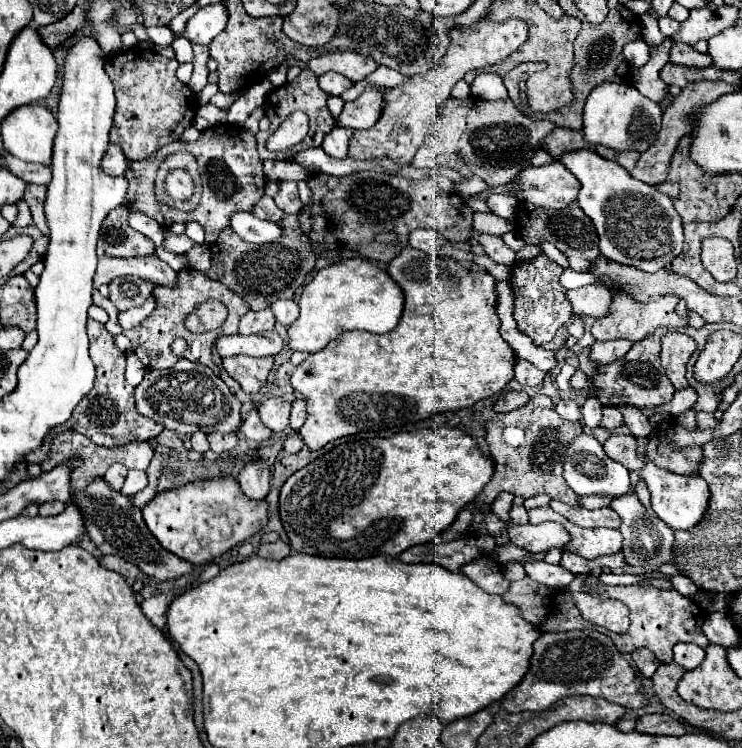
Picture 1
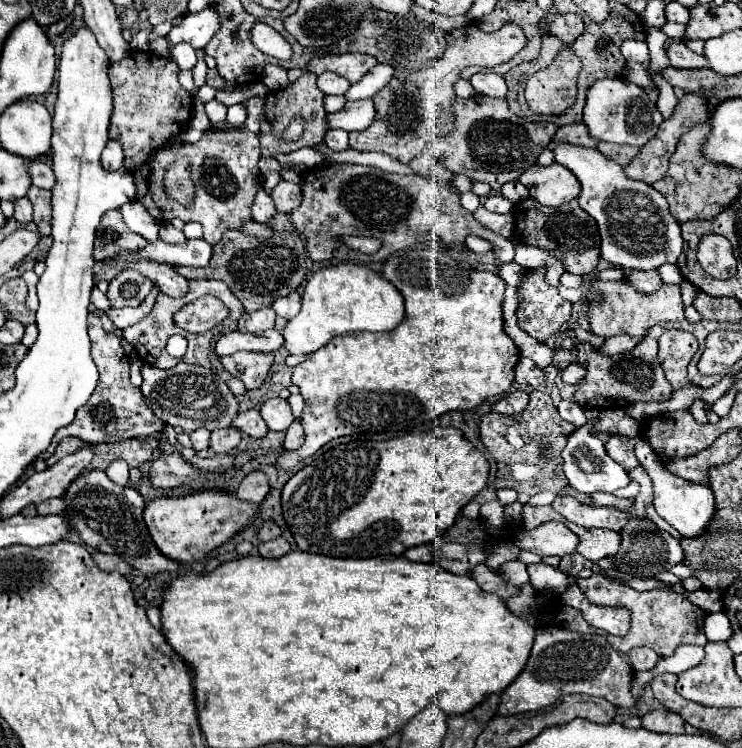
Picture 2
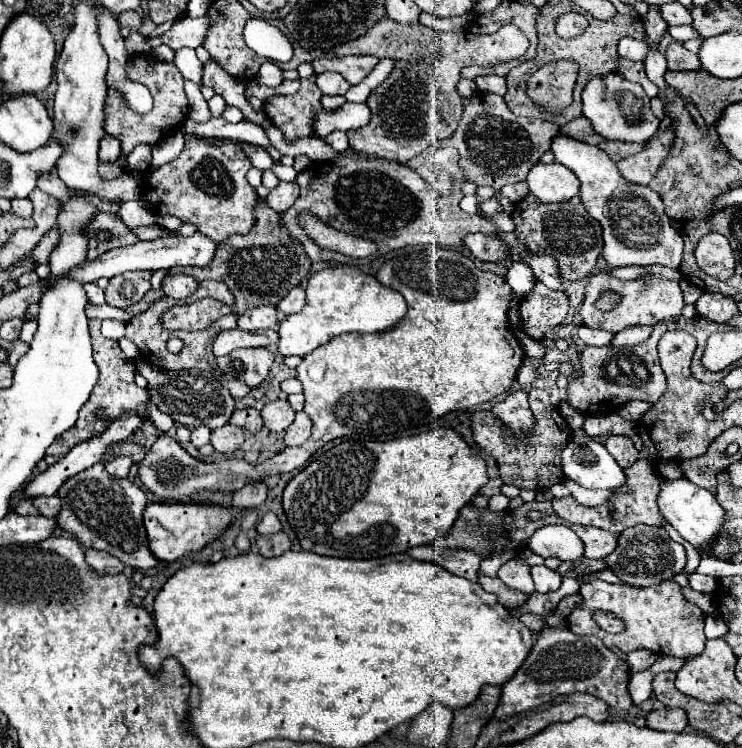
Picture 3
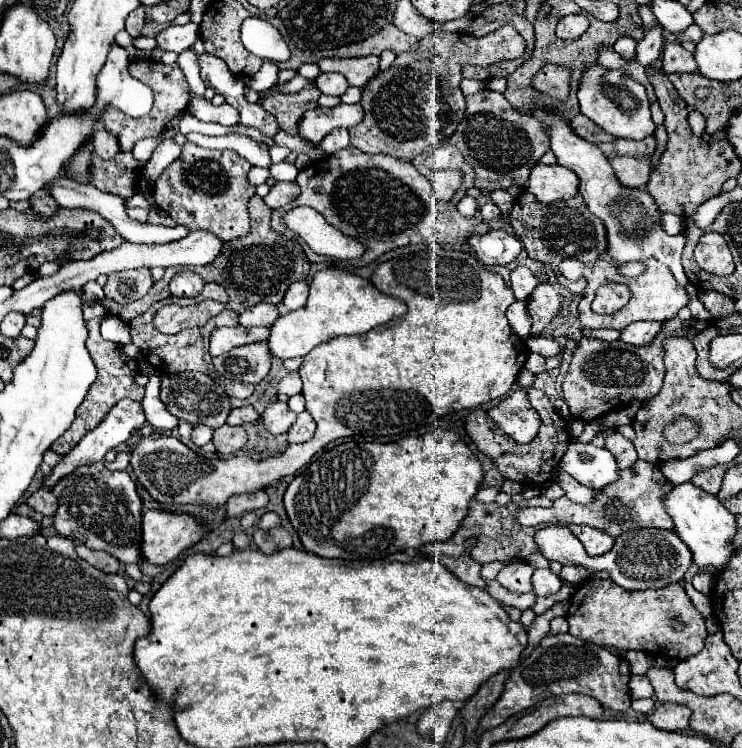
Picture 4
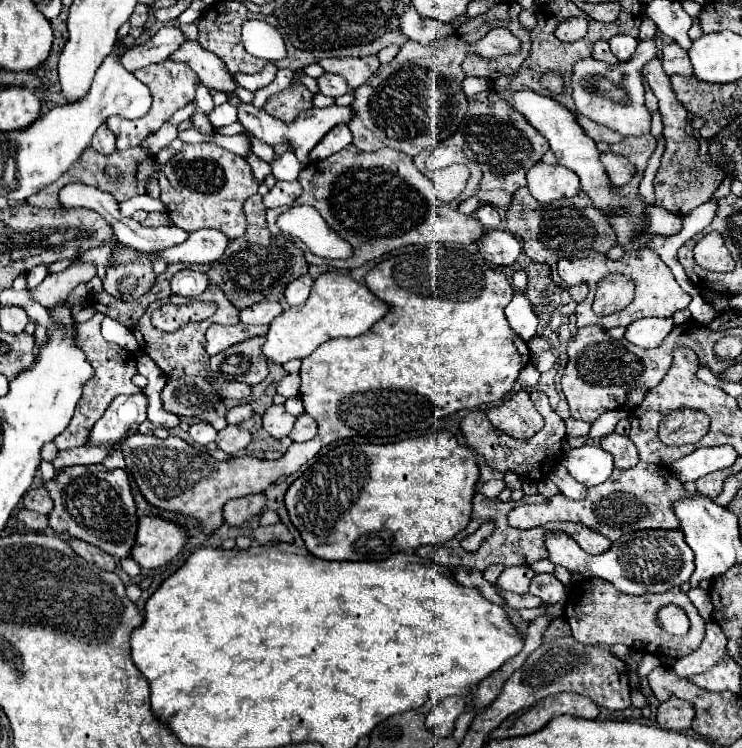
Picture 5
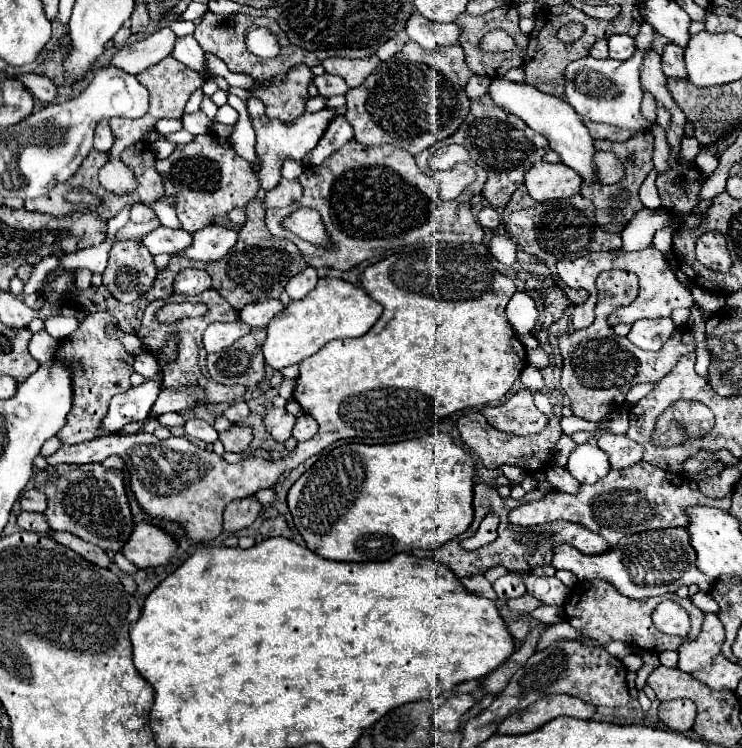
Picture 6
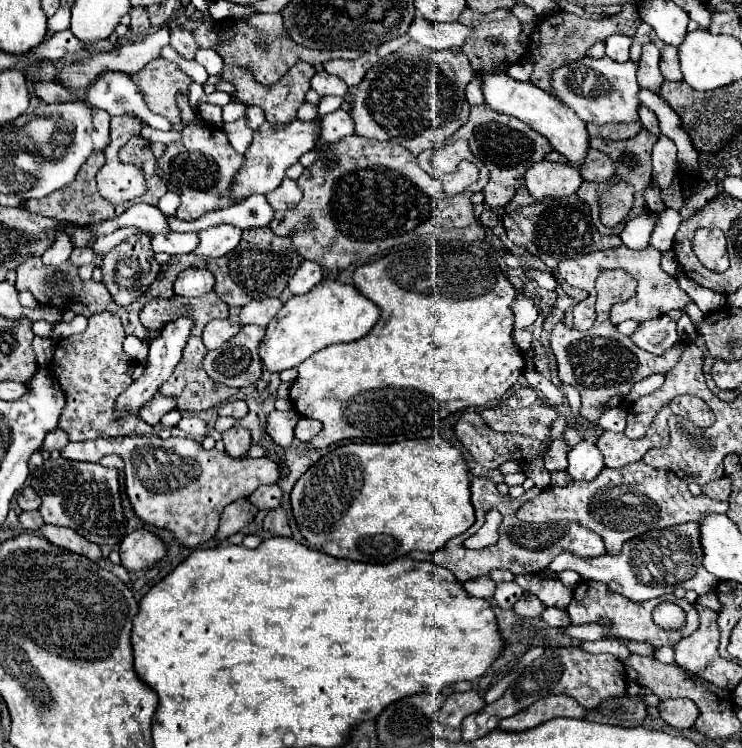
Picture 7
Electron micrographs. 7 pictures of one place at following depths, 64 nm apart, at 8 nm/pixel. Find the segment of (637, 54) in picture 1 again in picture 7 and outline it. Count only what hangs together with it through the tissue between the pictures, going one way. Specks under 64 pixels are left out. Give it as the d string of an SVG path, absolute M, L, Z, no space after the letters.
M610 36L606 38L606 56L610 56L616 62L628 62L630 60L630 36Z

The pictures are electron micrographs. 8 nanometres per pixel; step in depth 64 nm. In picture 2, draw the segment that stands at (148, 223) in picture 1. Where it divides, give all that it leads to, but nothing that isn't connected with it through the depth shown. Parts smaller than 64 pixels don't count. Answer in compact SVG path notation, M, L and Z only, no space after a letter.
M130 202L126 206L120 208L122 216L124 216L124 222L130 230L138 232L140 236L144 236L148 242L154 242L158 240L158 230L160 230L160 222L150 218L150 214L146 212L144 206L140 206L140 202Z

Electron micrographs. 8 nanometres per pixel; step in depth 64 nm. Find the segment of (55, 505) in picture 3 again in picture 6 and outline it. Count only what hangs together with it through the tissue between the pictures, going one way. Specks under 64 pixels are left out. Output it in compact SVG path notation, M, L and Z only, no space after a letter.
M28 488L28 490L22 492L20 506L22 506L22 510L28 510L28 512L44 512L48 502L46 502L46 496L40 490Z

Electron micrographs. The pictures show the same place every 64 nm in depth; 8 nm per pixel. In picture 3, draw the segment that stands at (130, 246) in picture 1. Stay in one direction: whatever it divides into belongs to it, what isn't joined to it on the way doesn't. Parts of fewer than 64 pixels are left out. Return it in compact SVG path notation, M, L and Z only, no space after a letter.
M100 212L88 226L90 234L90 248L88 248L88 260L96 260L100 254L120 248L120 246L130 246L136 244L140 238L126 228L126 224L112 214Z

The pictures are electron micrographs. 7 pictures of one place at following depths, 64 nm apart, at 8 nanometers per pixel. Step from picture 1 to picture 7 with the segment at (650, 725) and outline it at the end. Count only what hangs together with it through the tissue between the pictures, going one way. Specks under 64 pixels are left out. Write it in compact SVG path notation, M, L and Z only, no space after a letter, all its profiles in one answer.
M664 700L658 704L660 716L676 730L688 730L698 718L698 708L692 700Z

